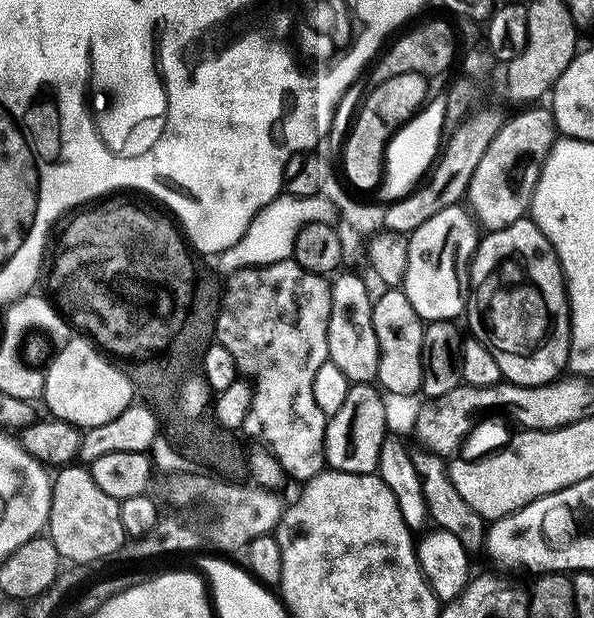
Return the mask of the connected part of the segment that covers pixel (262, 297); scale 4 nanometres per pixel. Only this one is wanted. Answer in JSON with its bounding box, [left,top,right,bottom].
[215,259,330,483]

